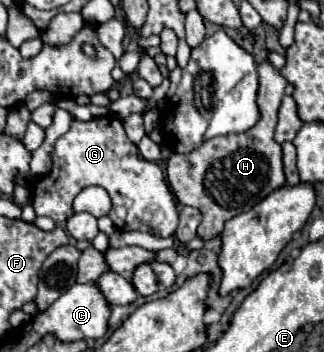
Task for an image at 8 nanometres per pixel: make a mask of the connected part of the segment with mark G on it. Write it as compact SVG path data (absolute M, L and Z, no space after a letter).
M116 115L92 121L72 119L68 133L54 143L50 173L34 189L32 205L36 215L46 215L56 223L66 221L72 215L74 197L90 185L104 187L112 197L110 219L120 231L150 231L160 237L174 235L180 215L164 171L140 157L138 147L126 137L122 121Z

